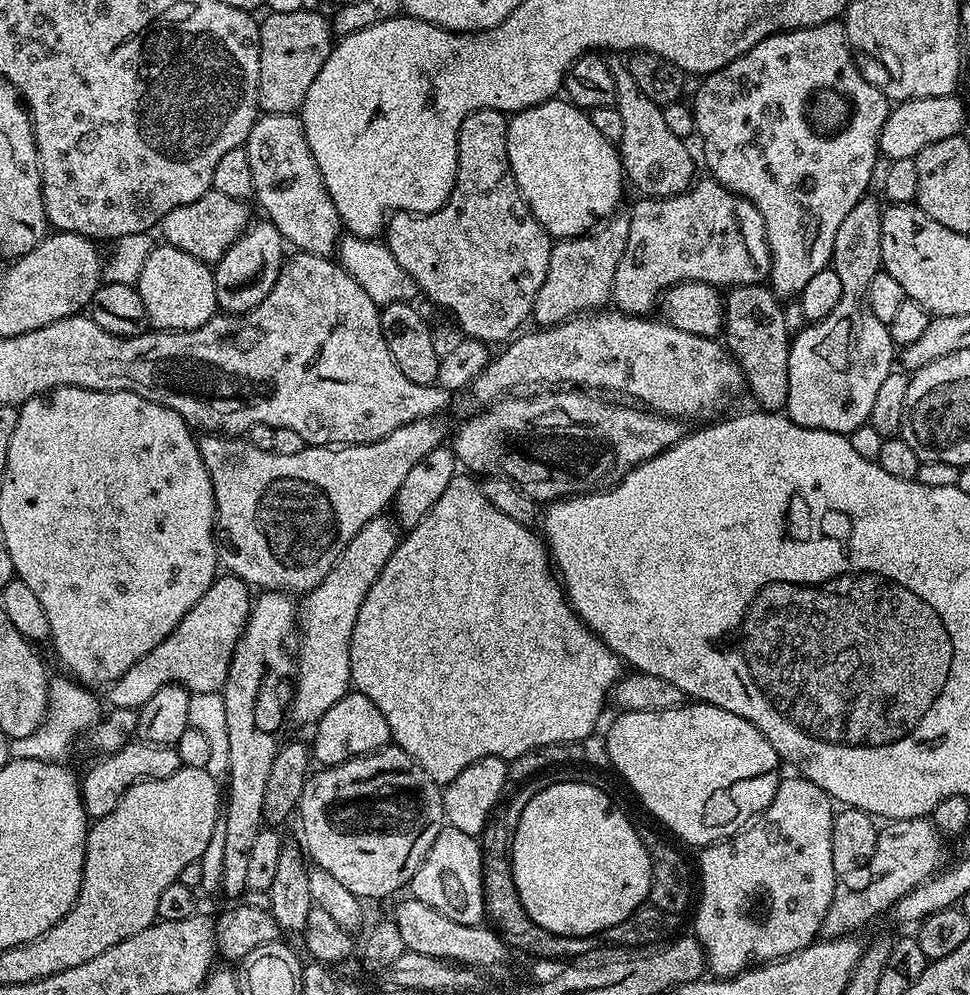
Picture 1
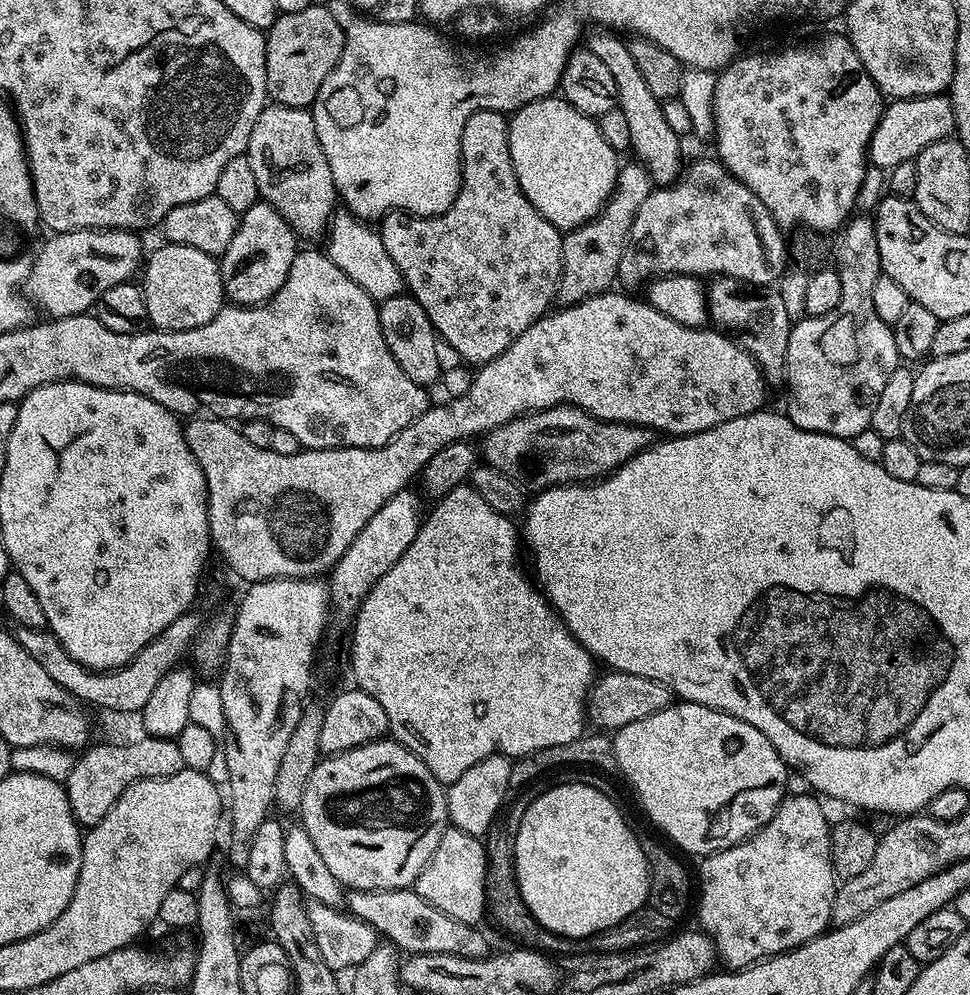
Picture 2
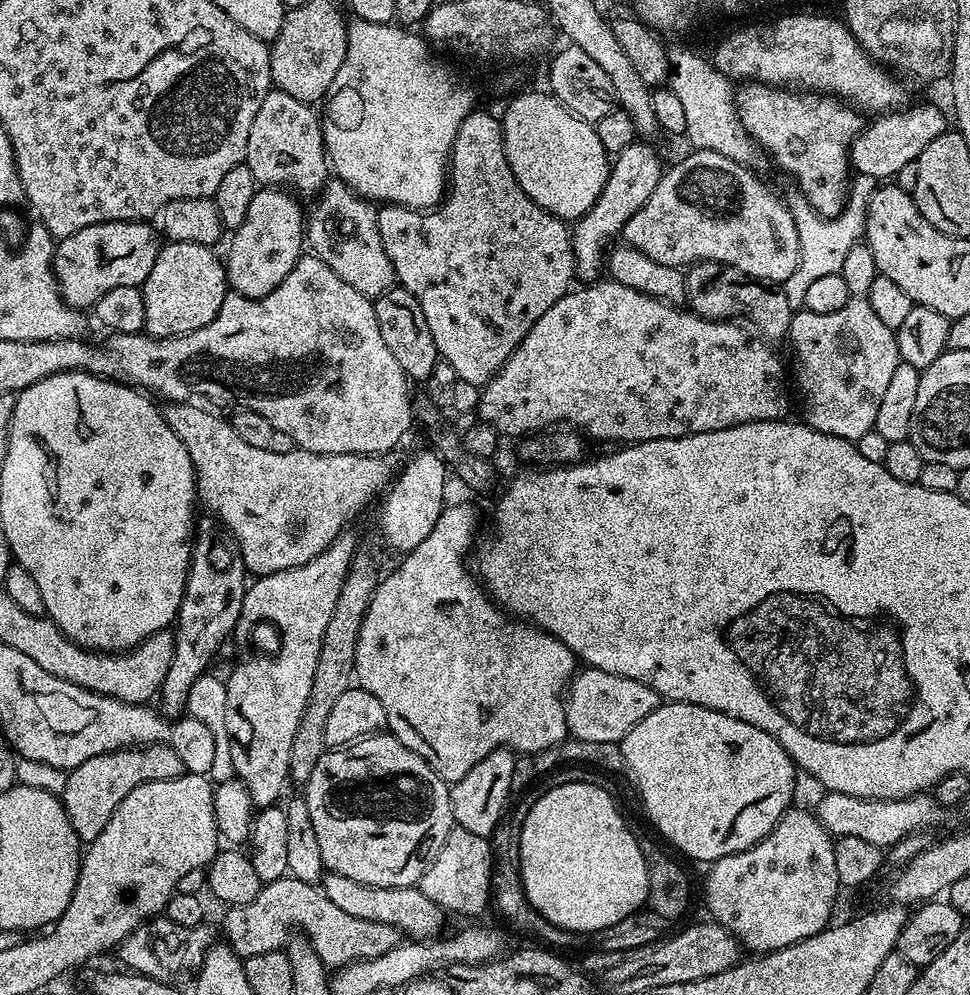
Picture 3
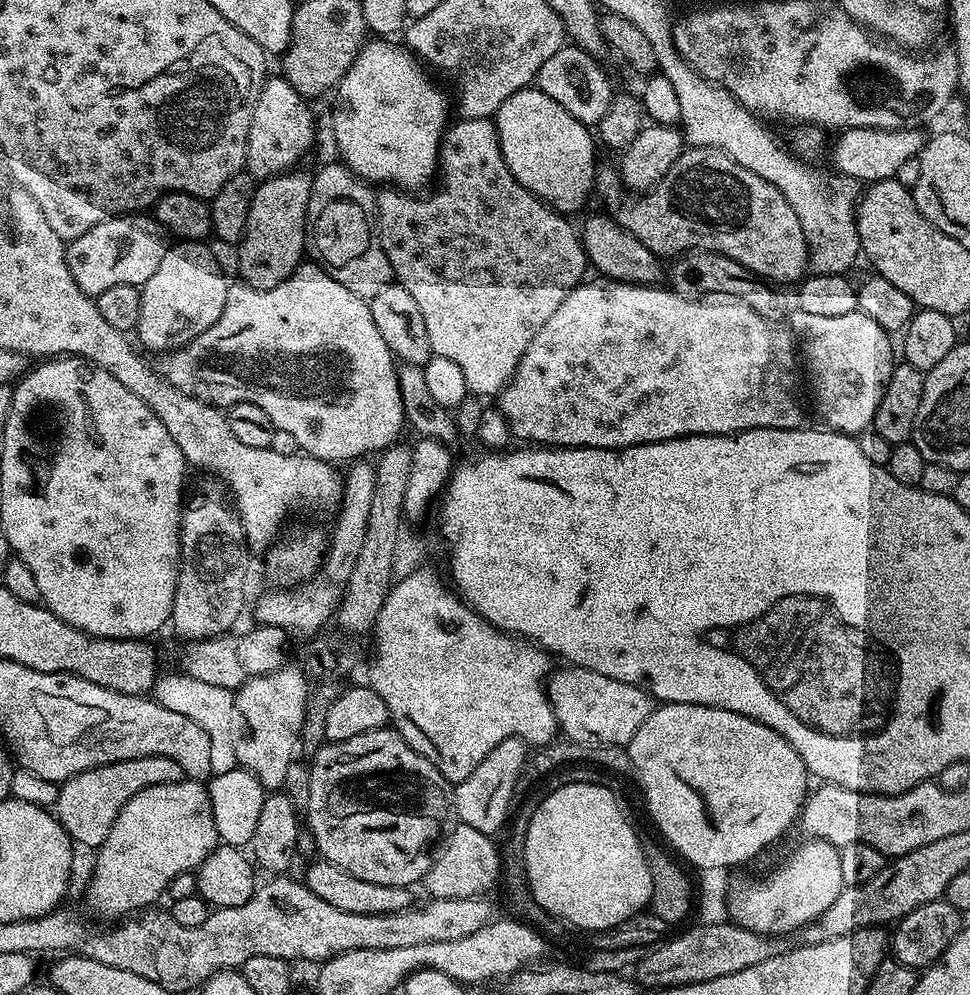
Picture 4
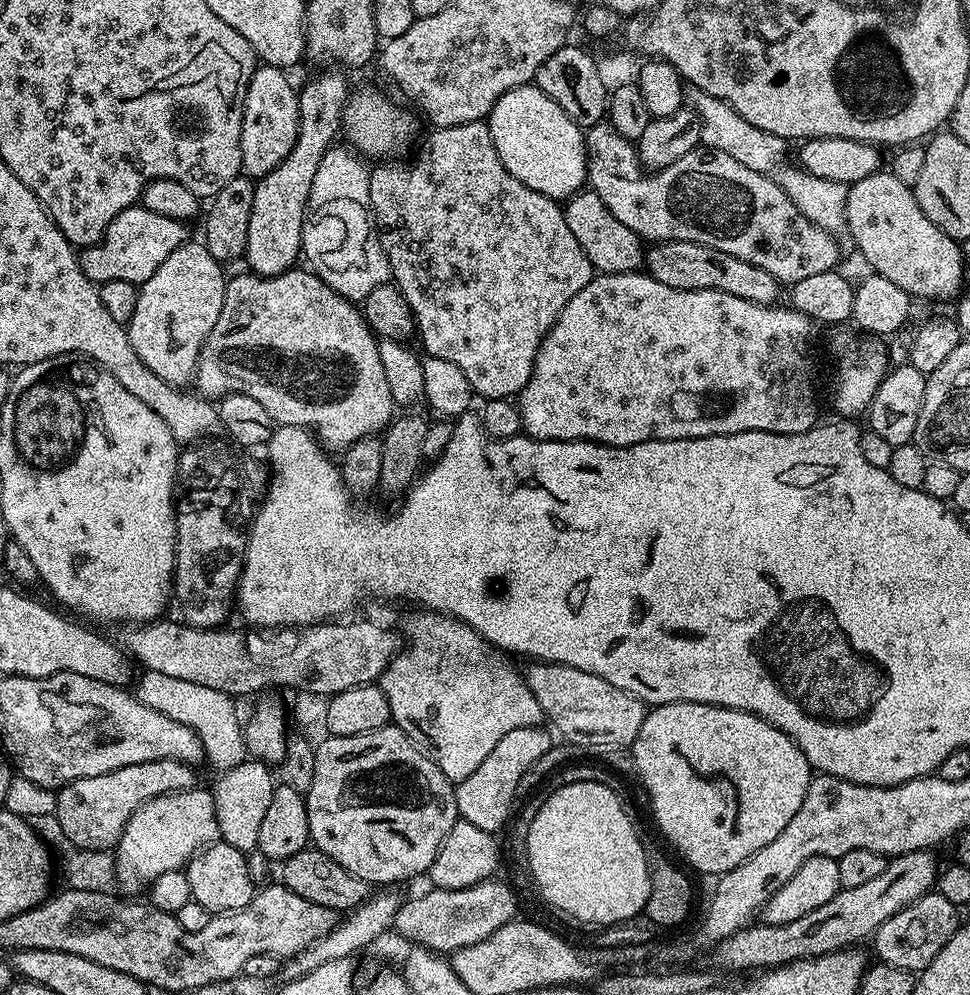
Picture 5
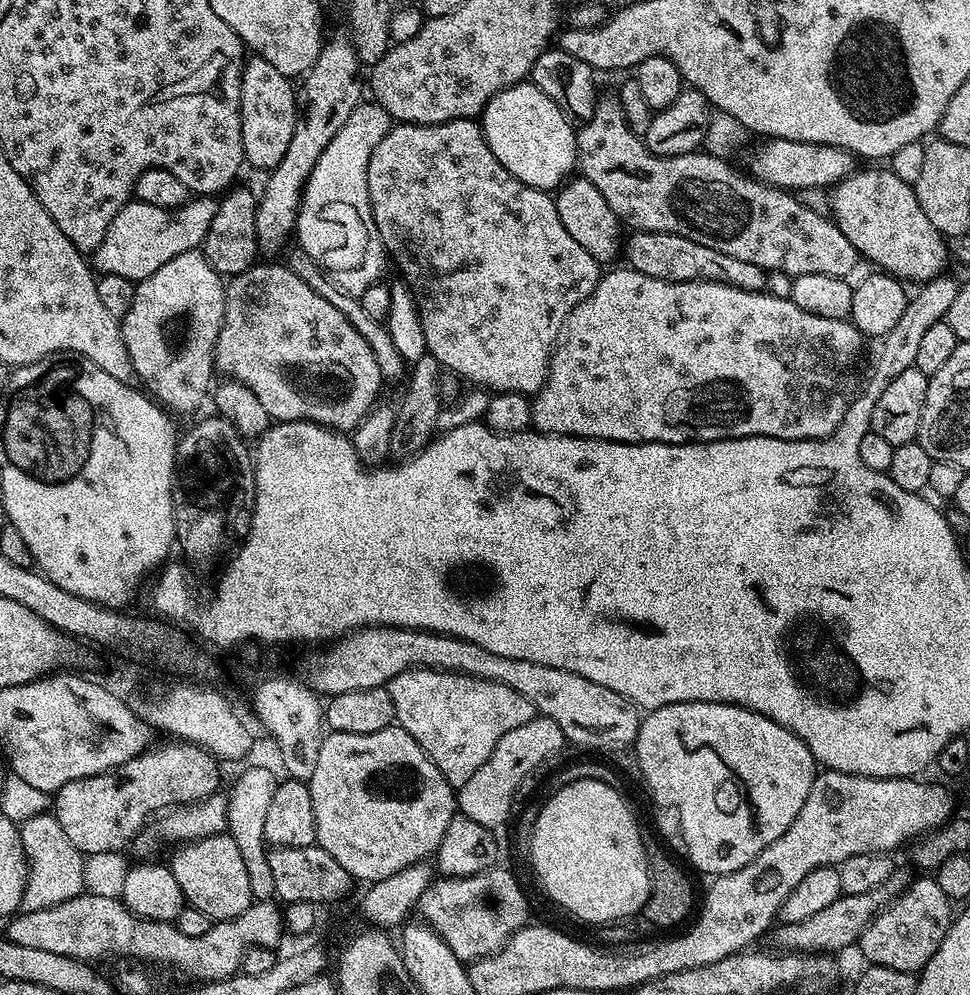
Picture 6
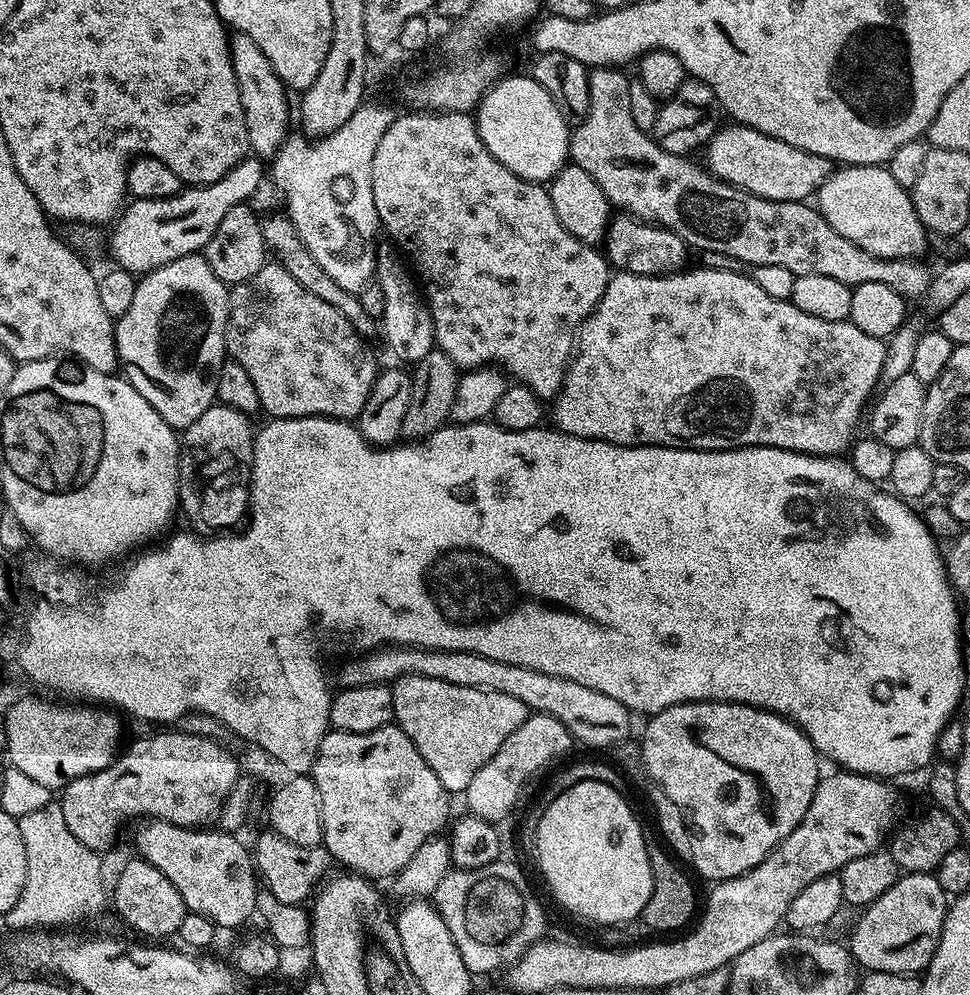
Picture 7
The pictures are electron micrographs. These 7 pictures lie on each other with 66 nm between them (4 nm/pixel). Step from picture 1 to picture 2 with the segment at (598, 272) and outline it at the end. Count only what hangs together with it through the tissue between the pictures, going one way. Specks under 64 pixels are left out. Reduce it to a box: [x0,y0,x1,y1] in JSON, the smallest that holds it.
[558,162,654,305]

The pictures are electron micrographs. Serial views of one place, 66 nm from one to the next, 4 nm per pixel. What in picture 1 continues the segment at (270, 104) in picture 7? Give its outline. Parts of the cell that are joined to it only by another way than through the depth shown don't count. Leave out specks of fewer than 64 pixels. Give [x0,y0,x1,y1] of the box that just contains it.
[244,113,342,257]

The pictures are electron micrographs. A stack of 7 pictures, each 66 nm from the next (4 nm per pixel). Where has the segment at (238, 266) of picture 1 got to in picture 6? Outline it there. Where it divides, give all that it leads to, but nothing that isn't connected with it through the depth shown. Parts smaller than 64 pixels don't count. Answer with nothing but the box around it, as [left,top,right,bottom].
[256,36,366,258]

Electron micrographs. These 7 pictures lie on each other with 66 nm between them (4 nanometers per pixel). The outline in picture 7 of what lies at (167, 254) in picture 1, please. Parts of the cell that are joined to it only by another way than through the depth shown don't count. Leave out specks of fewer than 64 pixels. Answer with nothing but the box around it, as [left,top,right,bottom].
[115,254,229,430]

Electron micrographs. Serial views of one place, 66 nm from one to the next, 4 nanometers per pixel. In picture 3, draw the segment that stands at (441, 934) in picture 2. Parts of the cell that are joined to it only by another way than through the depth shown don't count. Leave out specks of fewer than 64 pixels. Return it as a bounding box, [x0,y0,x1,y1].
[322,872,446,941]

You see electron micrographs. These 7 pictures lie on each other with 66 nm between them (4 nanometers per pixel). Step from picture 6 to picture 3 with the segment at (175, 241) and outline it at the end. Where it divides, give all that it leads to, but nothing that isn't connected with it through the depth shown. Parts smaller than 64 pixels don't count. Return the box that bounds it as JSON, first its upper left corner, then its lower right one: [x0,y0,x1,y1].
[52,220,158,309]

